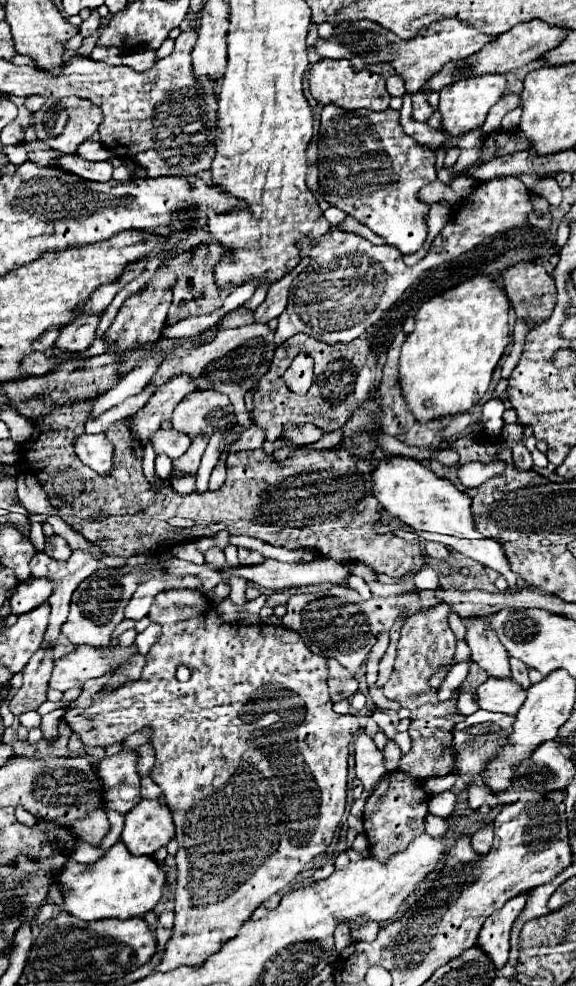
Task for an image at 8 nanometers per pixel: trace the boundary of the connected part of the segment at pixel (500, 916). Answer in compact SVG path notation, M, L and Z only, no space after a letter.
M521 892L519 896L511 898L499 912L491 914L477 938L477 944L483 948L483 952L487 952L493 960L493 964L497 968L501 968L507 958L509 958L509 934L511 934L511 926L517 920L517 916L521 914L525 902L529 898L529 892Z

